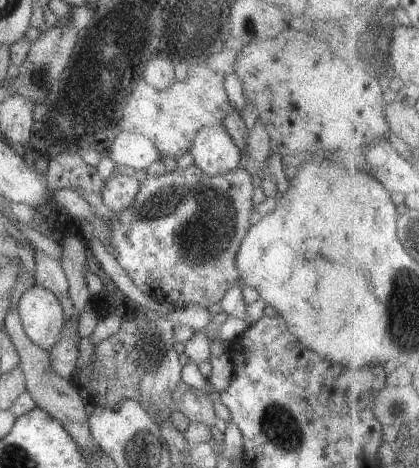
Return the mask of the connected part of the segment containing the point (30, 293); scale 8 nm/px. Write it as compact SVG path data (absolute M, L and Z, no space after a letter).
M36 283L20 296L17 307L26 336L32 344L50 354L62 338L65 322L64 309L58 297Z

